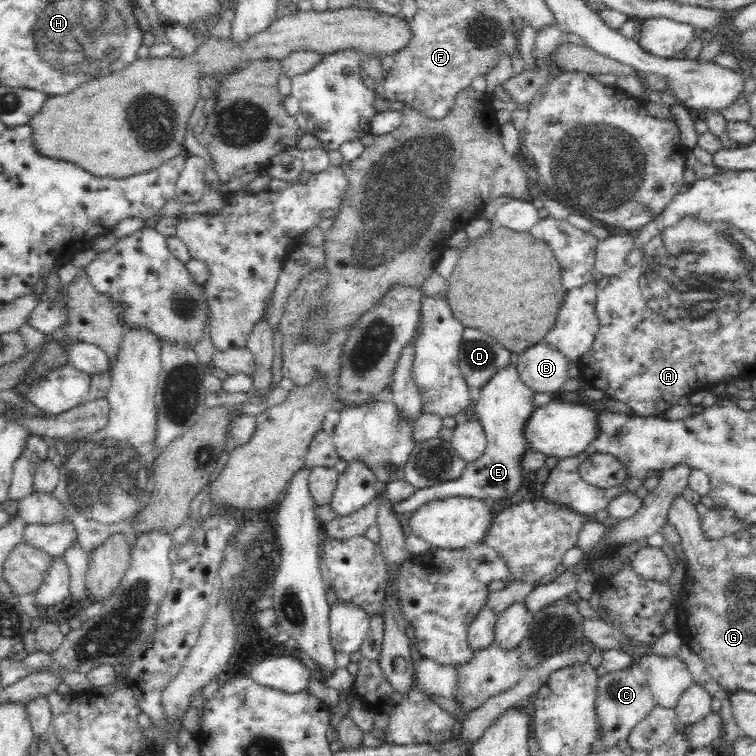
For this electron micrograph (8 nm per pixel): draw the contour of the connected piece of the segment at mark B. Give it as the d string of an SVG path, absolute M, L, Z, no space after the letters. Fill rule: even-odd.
M542 341L533 344L515 354L515 363L520 379L530 385L534 392L552 392L558 395L560 387L565 380L568 380L568 363L569 360L554 346Z

